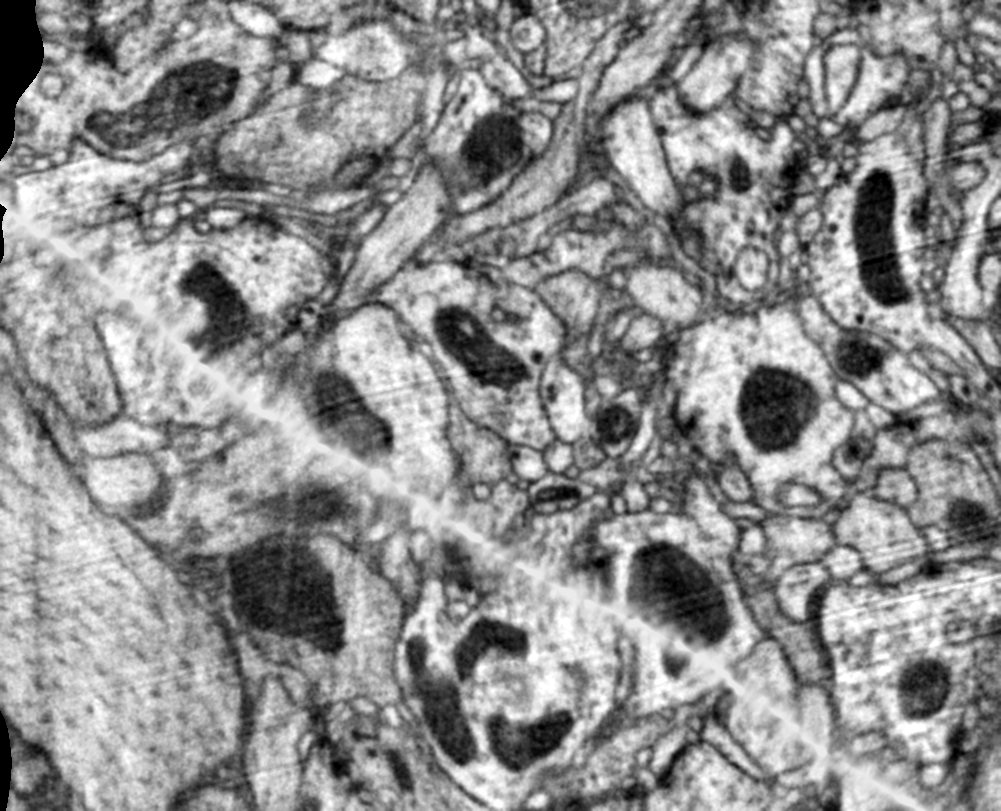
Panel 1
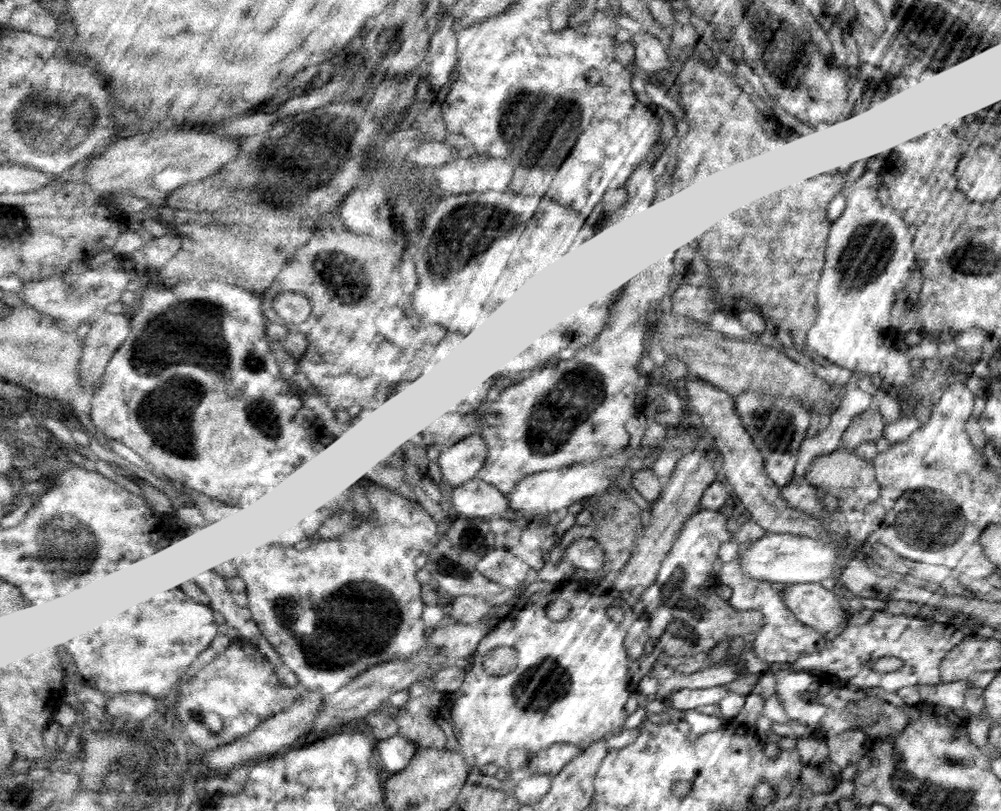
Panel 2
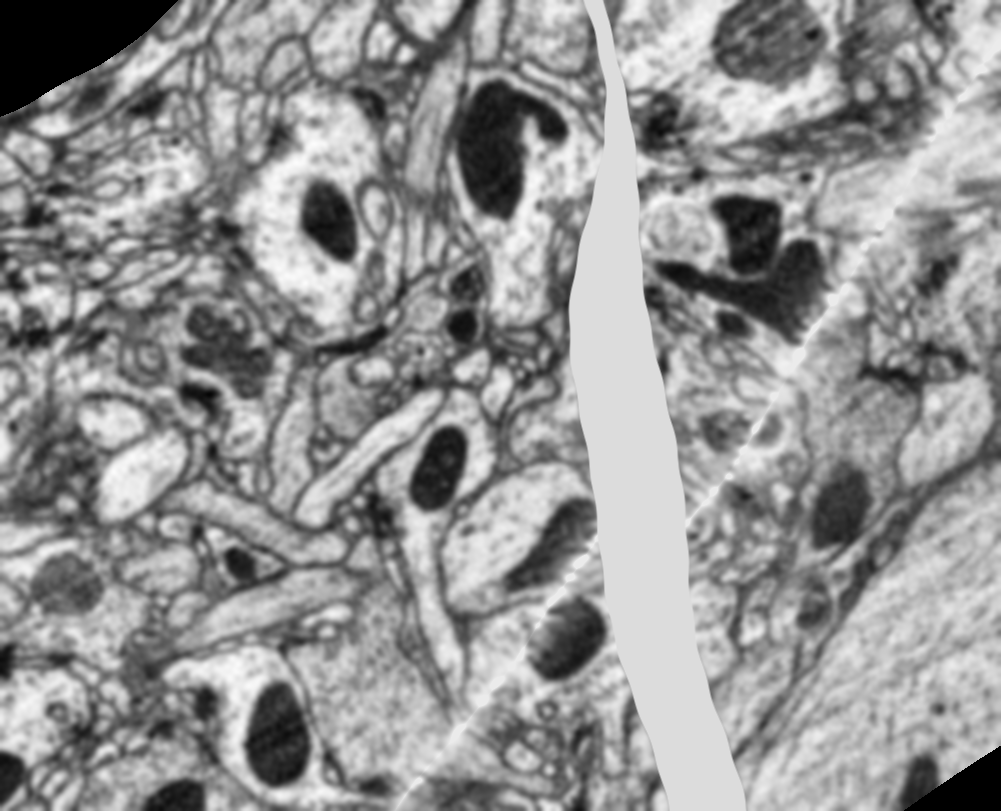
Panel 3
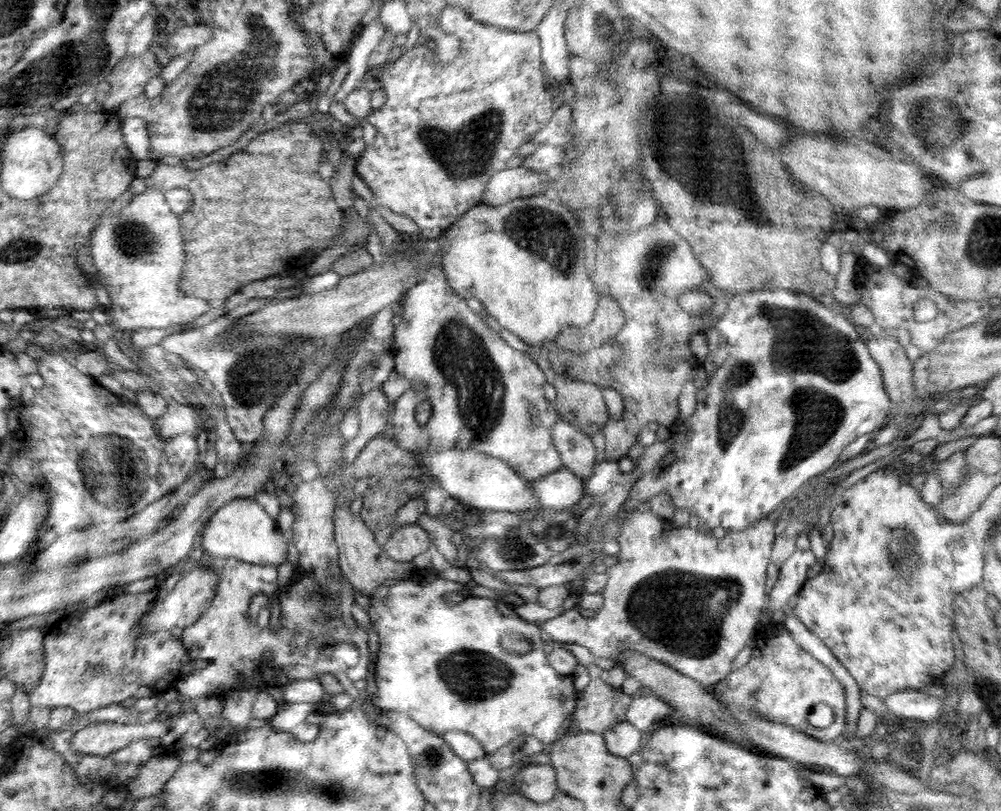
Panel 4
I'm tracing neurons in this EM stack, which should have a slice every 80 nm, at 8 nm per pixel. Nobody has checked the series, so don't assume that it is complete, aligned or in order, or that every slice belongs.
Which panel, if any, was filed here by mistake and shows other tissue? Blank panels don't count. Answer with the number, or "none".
none

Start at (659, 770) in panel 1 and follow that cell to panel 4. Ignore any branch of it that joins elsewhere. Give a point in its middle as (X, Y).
(792, 573)

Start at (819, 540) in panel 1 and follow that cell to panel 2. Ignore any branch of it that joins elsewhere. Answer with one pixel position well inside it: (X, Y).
(417, 724)

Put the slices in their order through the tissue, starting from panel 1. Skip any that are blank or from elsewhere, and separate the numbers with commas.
1, 4, 2, 3

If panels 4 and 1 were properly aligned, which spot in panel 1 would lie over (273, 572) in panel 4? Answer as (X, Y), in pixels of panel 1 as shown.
(675, 187)

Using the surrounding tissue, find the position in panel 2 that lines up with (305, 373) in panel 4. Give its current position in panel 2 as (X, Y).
(723, 418)

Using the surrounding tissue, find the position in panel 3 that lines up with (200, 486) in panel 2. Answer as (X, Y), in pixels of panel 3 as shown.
(678, 181)

